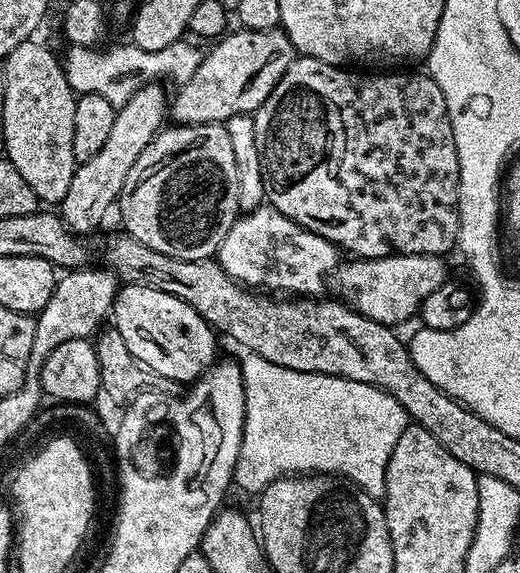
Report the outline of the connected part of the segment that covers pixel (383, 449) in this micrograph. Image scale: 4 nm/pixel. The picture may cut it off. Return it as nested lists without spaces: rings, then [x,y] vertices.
[[[248,353],[245,358],[239,362],[244,380],[244,434],[232,476],[235,488],[258,495],[280,477],[335,473],[353,481],[371,497],[383,498],[386,467],[390,463],[394,443],[402,439],[402,431],[410,424],[409,415],[398,399],[384,389],[366,383],[278,367],[278,363],[270,363],[257,353]]]

